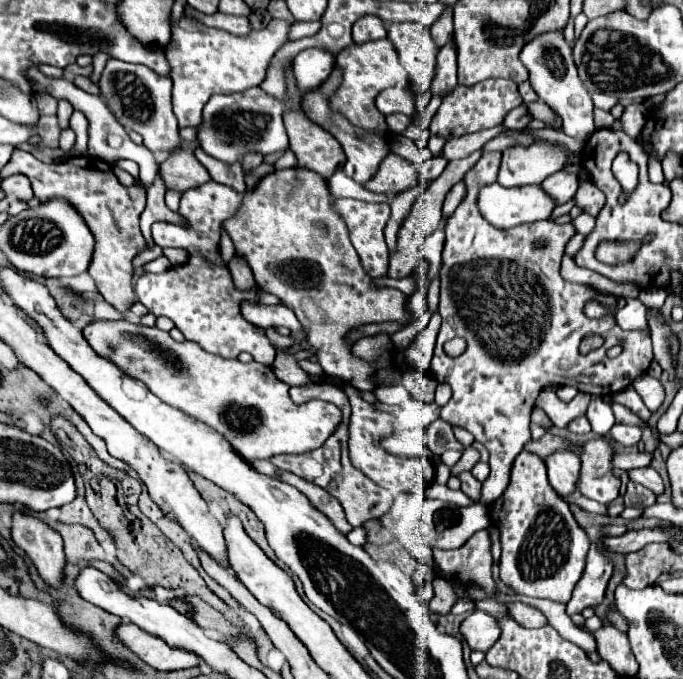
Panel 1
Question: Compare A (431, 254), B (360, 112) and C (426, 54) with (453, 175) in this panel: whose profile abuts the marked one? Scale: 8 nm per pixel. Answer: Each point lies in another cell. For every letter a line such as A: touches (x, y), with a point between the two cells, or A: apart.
A: touches (423, 241)
B: apart
C: apart

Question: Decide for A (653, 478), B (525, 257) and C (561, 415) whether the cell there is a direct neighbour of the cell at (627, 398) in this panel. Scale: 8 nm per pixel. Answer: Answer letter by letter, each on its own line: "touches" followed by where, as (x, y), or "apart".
A: apart
B: touches (620, 390)
C: apart

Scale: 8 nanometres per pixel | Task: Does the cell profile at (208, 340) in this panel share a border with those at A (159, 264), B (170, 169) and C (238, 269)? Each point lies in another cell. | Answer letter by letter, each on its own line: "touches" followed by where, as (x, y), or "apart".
A: touches (157, 273)
B: touches (191, 188)
C: touches (233, 281)

